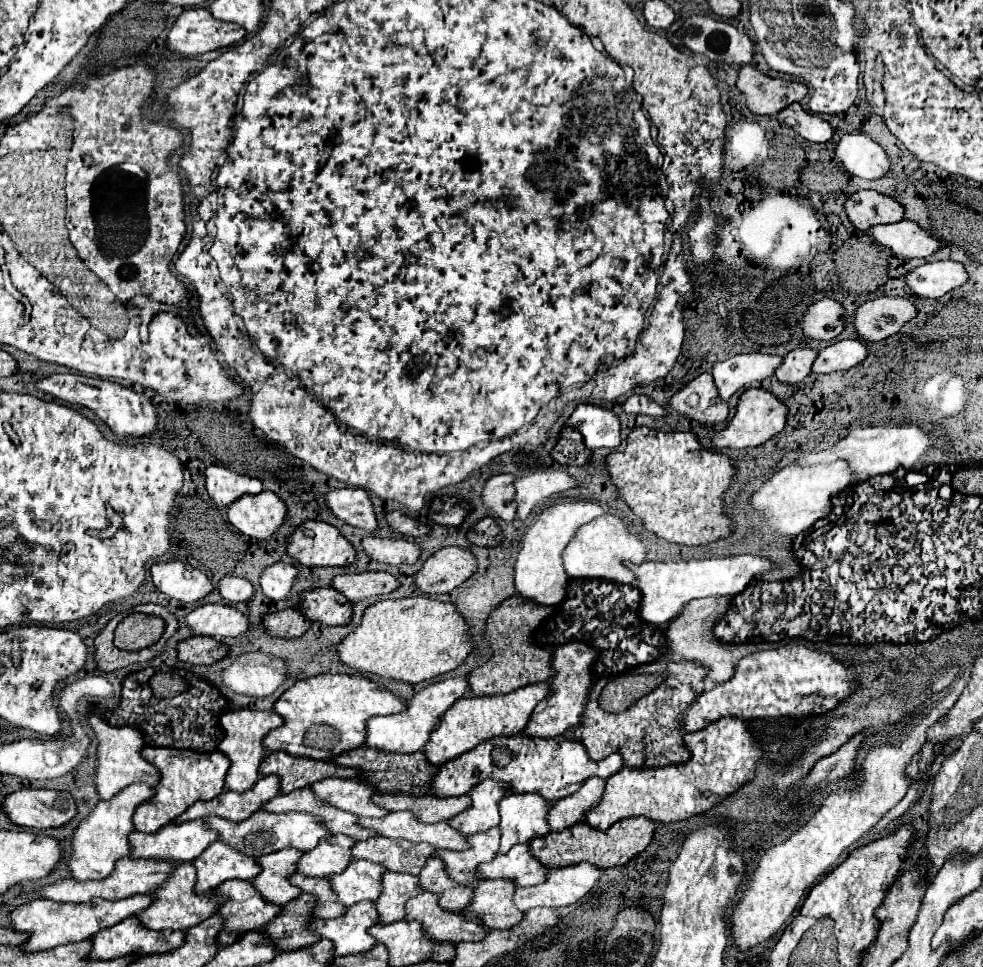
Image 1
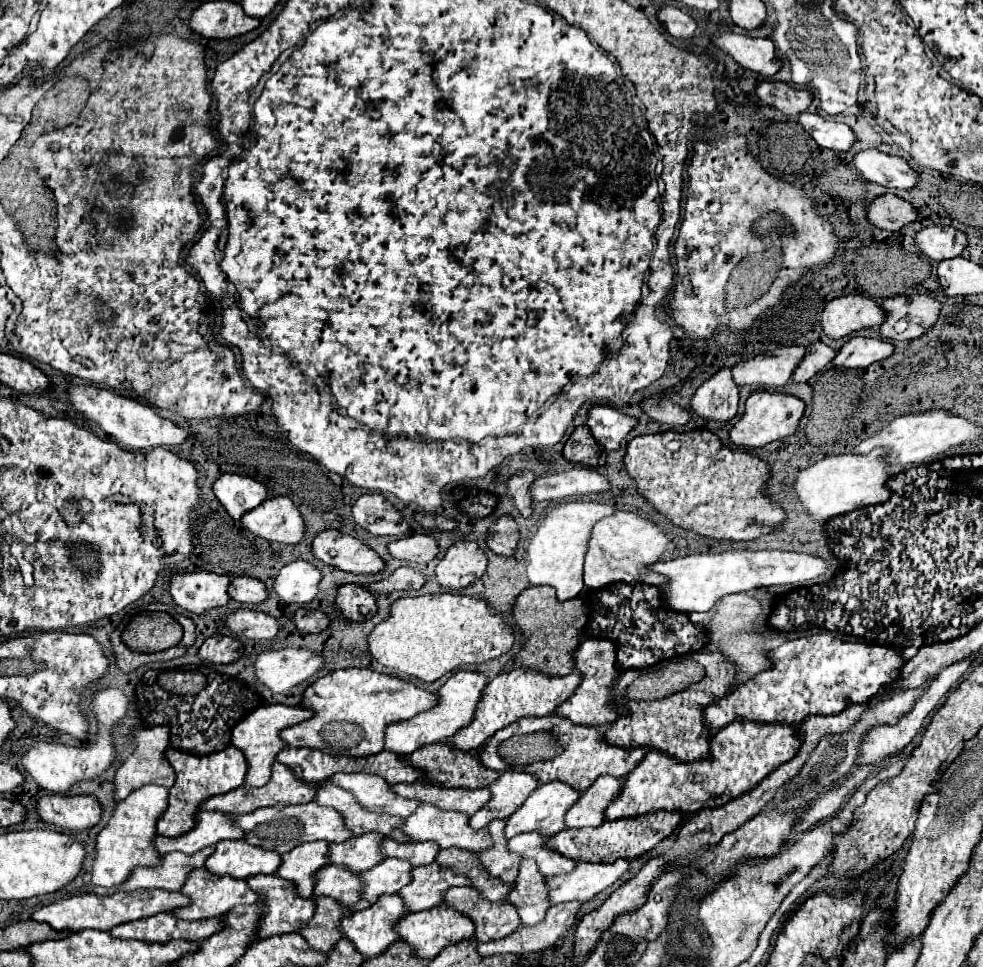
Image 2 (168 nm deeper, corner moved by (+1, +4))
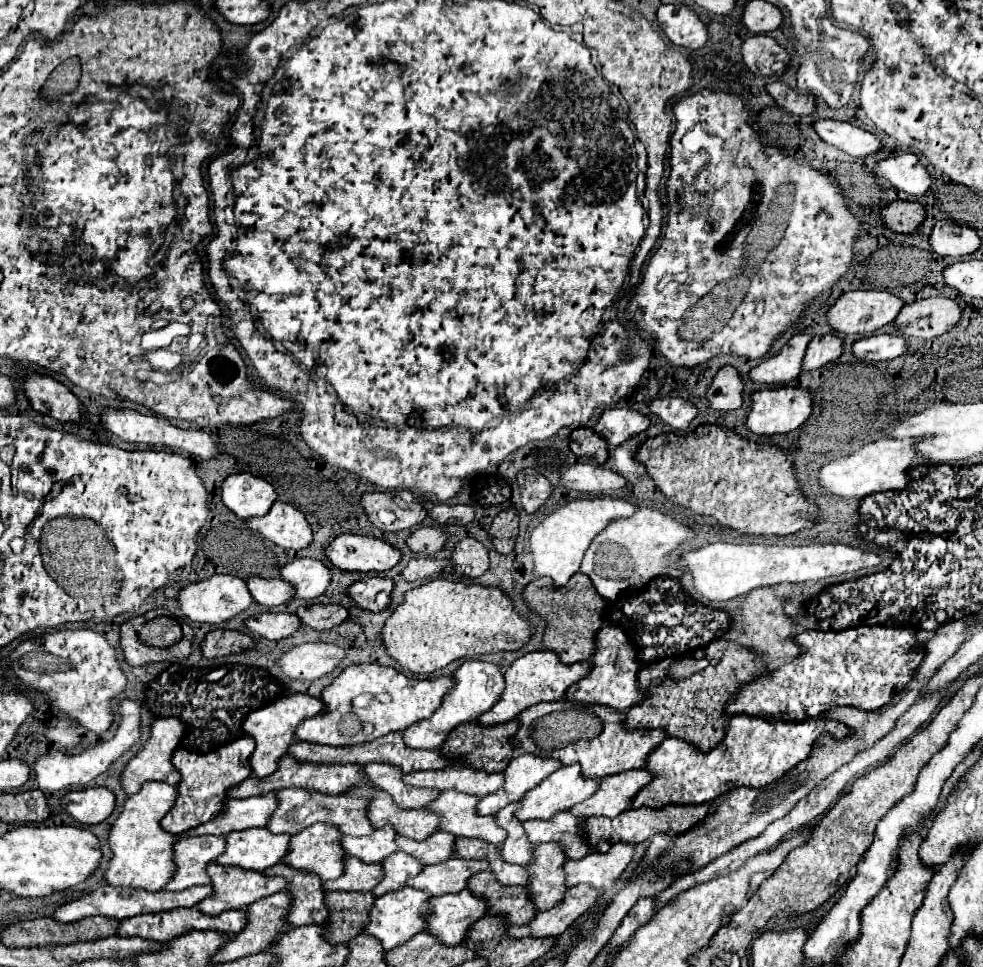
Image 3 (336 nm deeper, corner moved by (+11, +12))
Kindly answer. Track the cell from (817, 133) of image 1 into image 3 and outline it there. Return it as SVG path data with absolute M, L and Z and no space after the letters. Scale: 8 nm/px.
M818 120L814 124L814 128L824 142L844 150L846 154L850 154L854 158L864 158L864 156L870 156L870 154L882 150L882 142L874 134L870 134L862 128L856 128L848 122Z

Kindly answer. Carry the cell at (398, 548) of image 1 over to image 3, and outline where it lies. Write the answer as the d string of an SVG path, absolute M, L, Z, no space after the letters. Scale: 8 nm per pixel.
M418 528L408 540L408 548L416 554L424 554L424 556L432 556L434 552L442 550L448 542L448 532L444 528Z

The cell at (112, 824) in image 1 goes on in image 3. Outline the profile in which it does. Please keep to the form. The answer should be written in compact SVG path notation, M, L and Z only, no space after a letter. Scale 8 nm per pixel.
M146 782L142 790L130 796L124 804L122 814L114 822L108 842L114 858L110 860L110 868L106 870L106 882L122 888L142 888L146 892L162 890L168 880L172 880L176 864L172 860L172 844L176 836L162 830L160 820L174 806L178 790L164 782Z

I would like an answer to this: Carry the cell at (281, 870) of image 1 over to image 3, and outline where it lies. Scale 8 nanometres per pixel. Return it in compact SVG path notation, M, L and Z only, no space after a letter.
M312 824L308 828L304 828L302 832L298 832L296 836L292 836L292 848L290 852L284 856L284 862L290 864L296 870L306 870L312 874L318 874L322 880L334 880L336 876L340 876L340 872L344 872L344 850L342 850L342 832L336 826L330 824Z

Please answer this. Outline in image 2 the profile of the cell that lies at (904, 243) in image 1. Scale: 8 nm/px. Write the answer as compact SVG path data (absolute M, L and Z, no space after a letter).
M926 226L916 232L914 244L932 260L956 258L966 248L964 232L944 226Z

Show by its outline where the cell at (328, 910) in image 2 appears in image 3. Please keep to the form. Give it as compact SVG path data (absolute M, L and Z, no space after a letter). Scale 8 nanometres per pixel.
M326 892L330 920L324 924L330 942L348 942L364 932L374 904L372 892Z

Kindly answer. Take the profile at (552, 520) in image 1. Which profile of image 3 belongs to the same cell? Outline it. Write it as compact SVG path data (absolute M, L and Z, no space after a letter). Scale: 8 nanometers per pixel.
M578 498L544 518L530 536L530 548L534 556L534 570L538 576L548 576L556 586L564 586L572 574L578 572L588 544L606 528L608 522L628 518L636 512L636 506L620 498Z

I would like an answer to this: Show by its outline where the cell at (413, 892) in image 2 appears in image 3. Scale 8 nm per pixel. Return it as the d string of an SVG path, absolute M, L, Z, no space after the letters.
M450 858L440 864L424 866L424 870L410 878L406 884L412 888L426 890L430 896L444 896L450 892L460 892L466 888L468 880L482 870L488 870L488 860L462 860Z

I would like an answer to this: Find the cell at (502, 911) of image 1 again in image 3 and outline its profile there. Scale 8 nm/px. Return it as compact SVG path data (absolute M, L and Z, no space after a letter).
M548 842L548 844L536 846L534 860L526 868L532 874L528 890L538 910L548 910L560 904L560 900L564 900L564 894L570 888L562 870L564 862L566 862L566 856L560 844Z

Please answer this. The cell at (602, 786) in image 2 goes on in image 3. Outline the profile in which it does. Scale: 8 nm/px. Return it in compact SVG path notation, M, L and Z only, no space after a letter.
M628 770L616 776L606 776L600 780L600 788L596 796L588 798L584 804L572 808L574 816L608 816L616 818L620 812L628 810L632 804L632 796L640 792L640 788L652 782L652 772L648 770Z

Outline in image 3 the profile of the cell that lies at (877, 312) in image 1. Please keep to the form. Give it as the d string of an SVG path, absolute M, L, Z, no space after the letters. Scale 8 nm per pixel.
M936 296L928 300L918 300L914 304L906 304L898 318L894 320L894 326L904 336L934 340L950 328L954 328L962 320L962 308L956 300Z

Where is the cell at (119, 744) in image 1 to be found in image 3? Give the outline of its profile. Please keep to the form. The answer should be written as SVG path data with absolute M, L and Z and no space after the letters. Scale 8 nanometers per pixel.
M160 718L152 724L152 738L146 742L146 746L138 752L136 758L132 758L122 774L122 786L126 794L136 794L144 782L166 782L170 786L178 786L180 772L172 766L172 754L180 746L180 742L186 736L186 726L176 718Z

